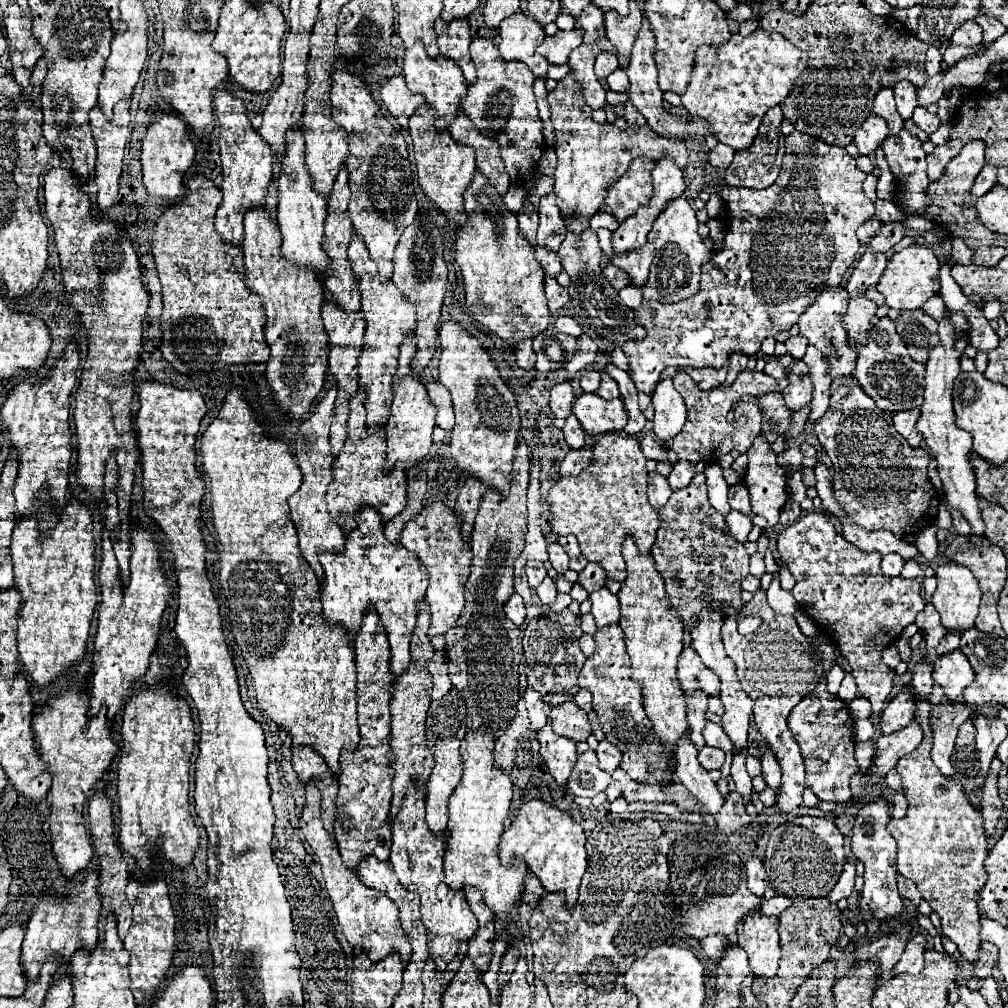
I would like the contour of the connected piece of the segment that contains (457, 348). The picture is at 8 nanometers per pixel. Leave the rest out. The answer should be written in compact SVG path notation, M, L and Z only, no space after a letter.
M447 319L439 327L439 381L451 391L455 427L451 431L451 455L469 475L481 479L485 487L501 493L509 490L512 479L517 433L521 429L515 395L501 379L495 363L481 341L467 333L457 321Z

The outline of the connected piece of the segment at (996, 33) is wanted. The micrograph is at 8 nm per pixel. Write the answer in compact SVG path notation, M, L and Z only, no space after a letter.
M983 13L977 15L977 23L983 27L983 43L993 43L1007 31L999 21L993 21L993 17L985 17Z

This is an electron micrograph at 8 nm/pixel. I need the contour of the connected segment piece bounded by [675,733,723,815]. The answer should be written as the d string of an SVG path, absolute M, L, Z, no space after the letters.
M685 733L679 741L677 741L677 749L675 749L675 757L677 757L677 781L683 783L689 793L693 797L697 797L697 801L711 813L715 815L721 805L723 805L723 795L719 793L717 785L711 781L709 773L701 767L701 763L697 761L697 749L695 745L691 745L689 733Z

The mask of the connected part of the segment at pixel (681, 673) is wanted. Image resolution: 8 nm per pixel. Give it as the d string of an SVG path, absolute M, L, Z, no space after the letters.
M685 647L683 653L679 655L679 667L677 667L677 679L681 689L689 695L693 691L703 691L705 695L713 697L719 695L719 681L717 675L701 665L701 659L697 657L697 653L693 653L693 649Z

